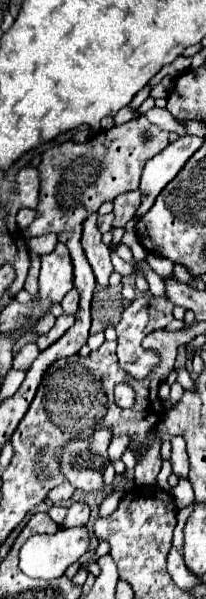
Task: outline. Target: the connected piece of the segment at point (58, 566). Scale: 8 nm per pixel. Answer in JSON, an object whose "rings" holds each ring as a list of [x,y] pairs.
{"rings":[[[86,527],[58,531],[54,535],[34,535],[20,549],[20,569],[38,579],[56,579],[88,551],[90,535]]]}

